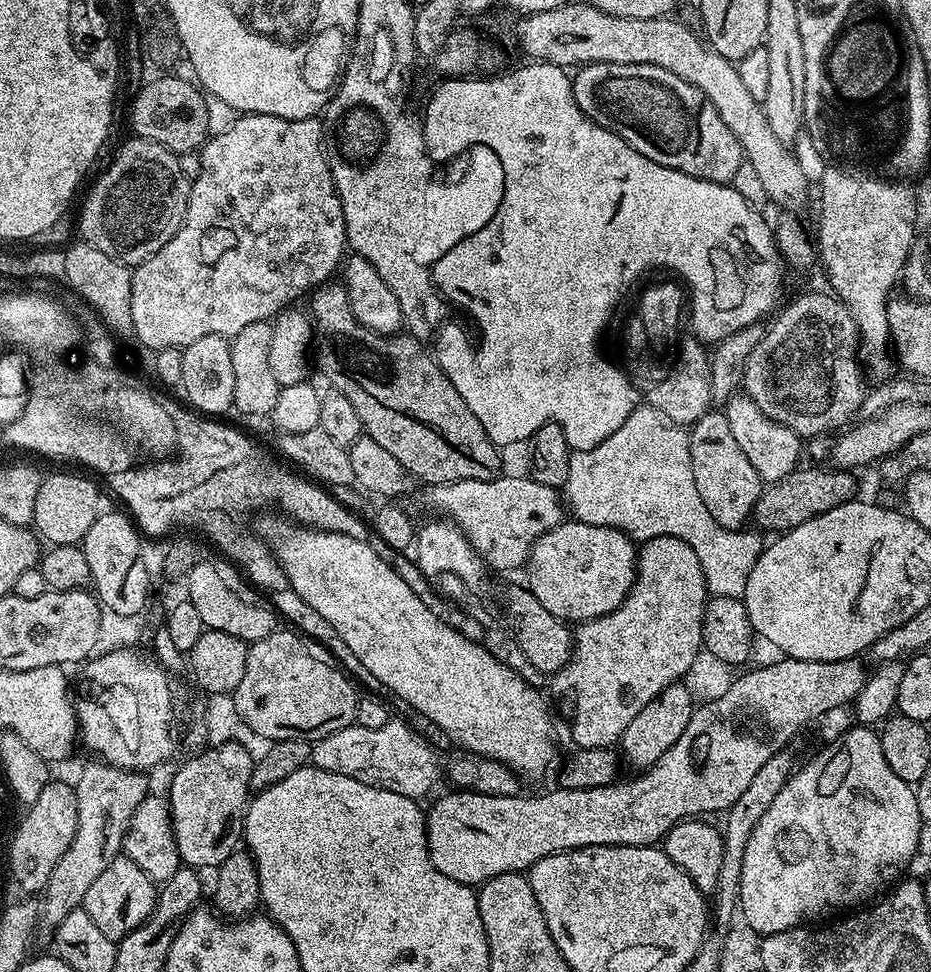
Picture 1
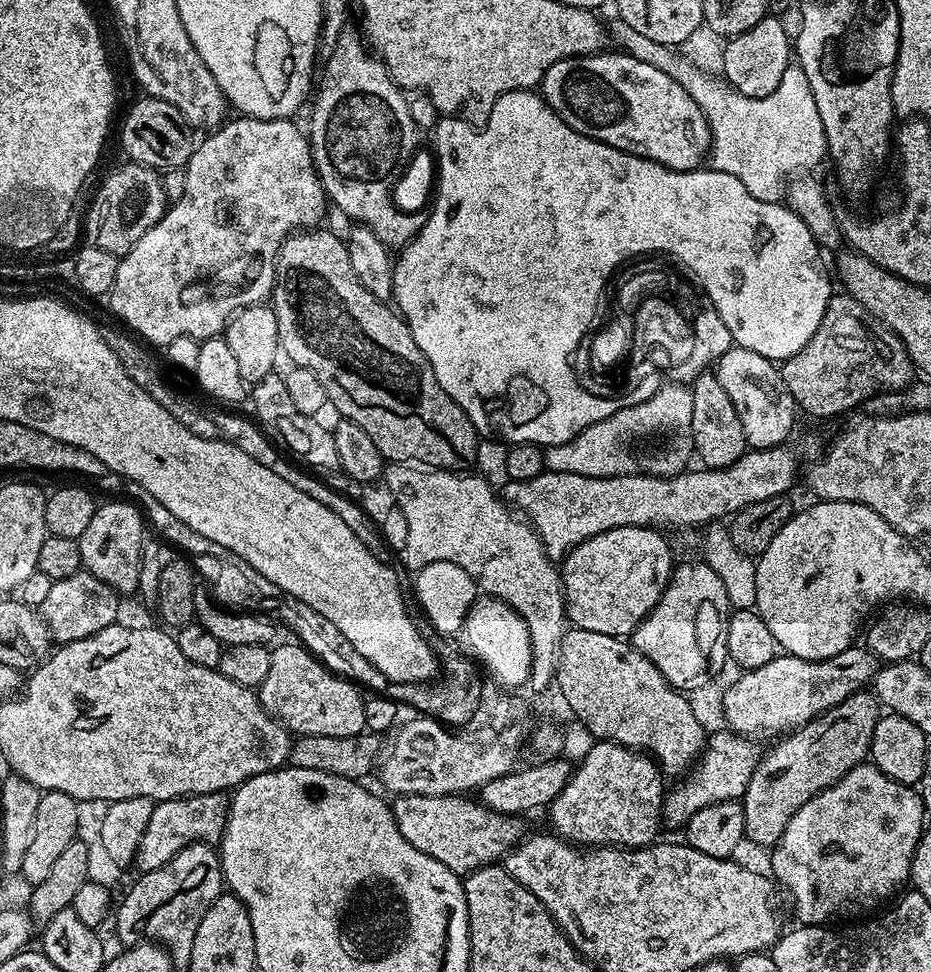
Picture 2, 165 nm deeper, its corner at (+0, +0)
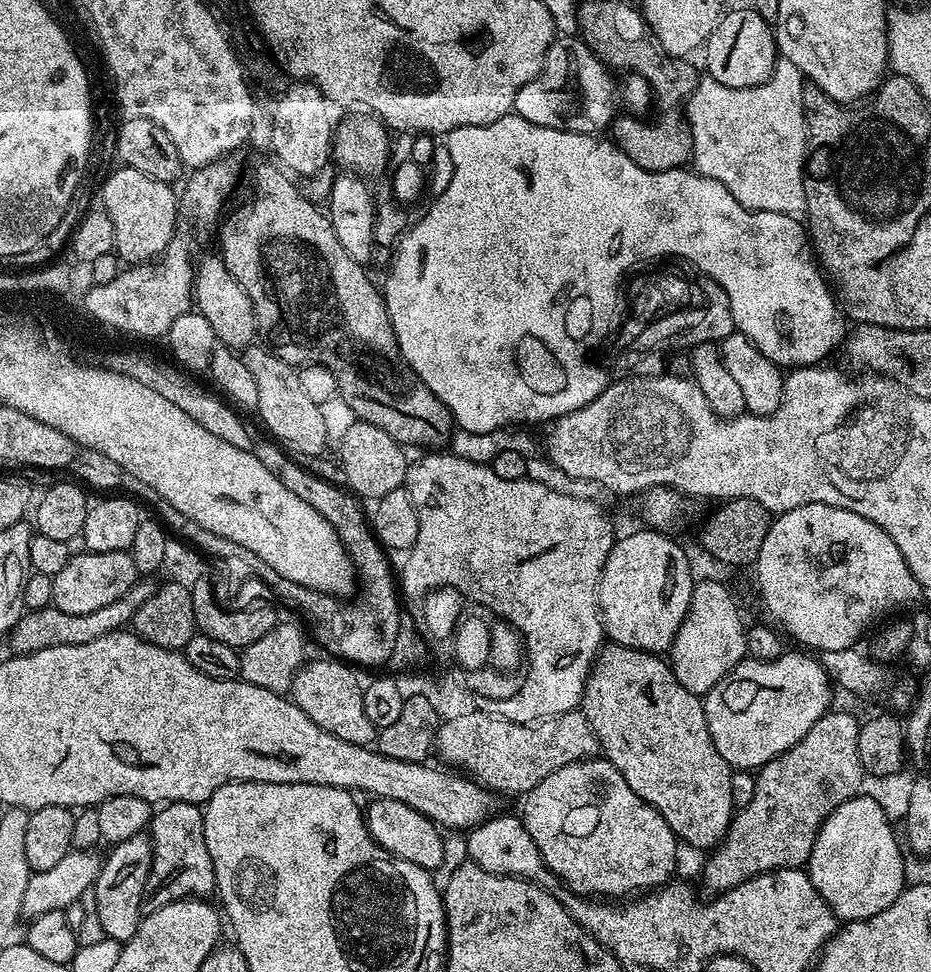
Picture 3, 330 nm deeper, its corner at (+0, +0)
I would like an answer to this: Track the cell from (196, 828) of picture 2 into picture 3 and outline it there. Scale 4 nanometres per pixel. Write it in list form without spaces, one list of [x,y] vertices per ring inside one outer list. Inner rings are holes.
[[[141,834],[134,838],[126,838],[111,849],[112,853],[103,857],[100,873],[96,876],[94,896],[96,892],[96,920],[105,937],[109,940],[126,941],[136,933],[142,919],[142,911],[146,904],[146,889],[148,888],[148,875],[152,865],[152,842],[147,835]]]

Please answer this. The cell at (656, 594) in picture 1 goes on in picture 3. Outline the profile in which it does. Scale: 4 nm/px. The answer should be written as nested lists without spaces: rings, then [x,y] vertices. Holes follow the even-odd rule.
[[[704,580],[701,584],[699,581],[692,589],[688,613],[682,626],[678,626],[678,634],[670,649],[670,663],[678,682],[682,682],[682,686],[686,686],[686,690],[690,690],[694,695],[703,698],[708,695],[708,691],[714,685],[722,682],[722,678],[726,674],[730,674],[738,667],[741,660],[745,659],[747,651],[746,624],[740,621],[736,600],[728,593],[727,586],[719,584],[716,580]]]

